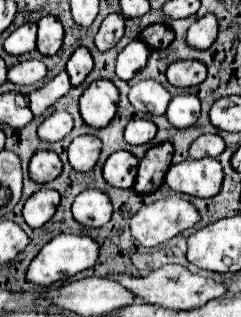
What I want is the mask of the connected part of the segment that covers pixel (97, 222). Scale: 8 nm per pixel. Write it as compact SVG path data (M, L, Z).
M84 190L72 204L74 220L86 228L104 226L112 216L112 204L100 190Z

